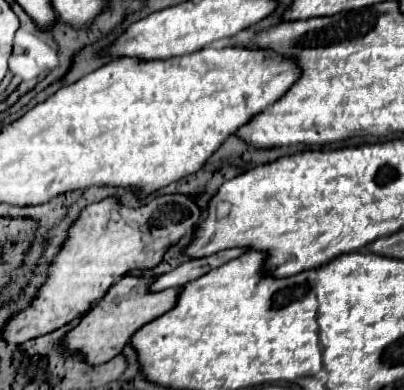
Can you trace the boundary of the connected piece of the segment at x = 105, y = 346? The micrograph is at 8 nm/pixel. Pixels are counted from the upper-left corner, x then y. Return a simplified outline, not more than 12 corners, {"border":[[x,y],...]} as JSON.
{"border":[[126,275],[66,335],[98,365],[168,313],[182,287]]}

